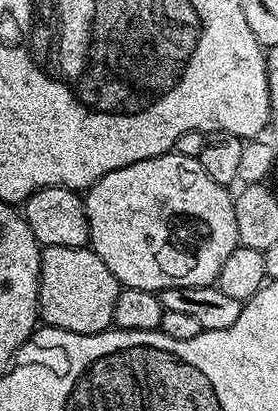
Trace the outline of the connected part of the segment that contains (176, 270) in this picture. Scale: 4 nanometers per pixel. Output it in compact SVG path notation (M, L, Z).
M172 151L162 153L153 159L141 159L137 163L129 163L129 167L121 167L117 171L109 171L96 185L92 185L86 190L83 206L89 219L89 235L91 240L89 247L99 258L109 271L117 278L120 286L137 287L150 293L169 287L201 287L202 285L214 285L217 275L221 271L221 266L225 264L225 259L233 255L233 251L240 244L237 235L237 215L235 214L235 197L228 186L217 183L205 175L205 167L201 167L198 156L187 153Z

